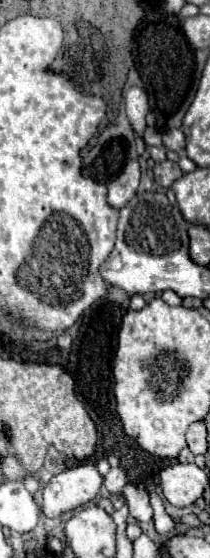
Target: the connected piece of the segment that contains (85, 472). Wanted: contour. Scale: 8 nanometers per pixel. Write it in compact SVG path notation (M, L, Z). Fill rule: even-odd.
M83 463L57 473L43 489L43 513L49 519L61 517L95 499L103 477L93 463Z

